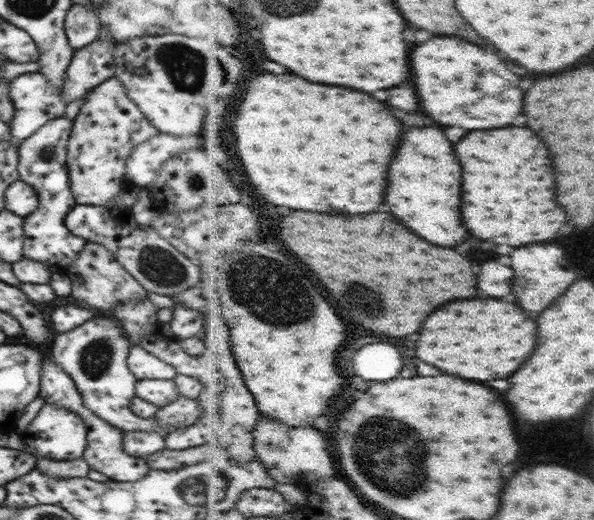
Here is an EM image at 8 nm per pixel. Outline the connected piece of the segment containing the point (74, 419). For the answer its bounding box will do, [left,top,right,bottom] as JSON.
[18,403,87,461]

